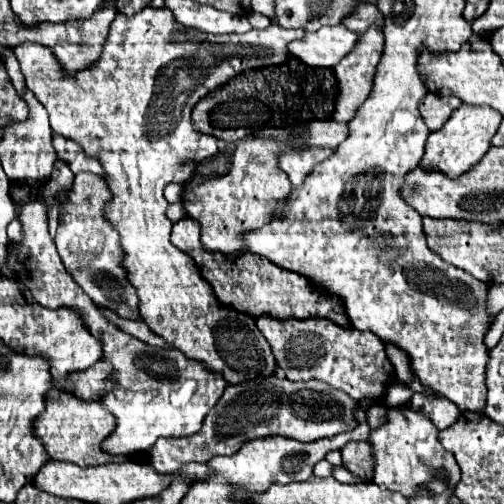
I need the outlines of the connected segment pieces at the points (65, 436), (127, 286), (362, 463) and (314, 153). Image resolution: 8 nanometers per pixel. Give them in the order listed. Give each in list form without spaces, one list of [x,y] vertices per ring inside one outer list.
[[[52,387],[50,395],[46,395],[46,411],[42,411],[38,419],[34,419],[34,435],[42,439],[48,457],[56,461],[70,461],[80,467],[122,463],[126,461],[126,457],[112,457],[102,451],[102,439],[110,435],[114,425],[114,415],[108,413],[102,405],[86,403],[84,399],[74,399],[74,395]]]
[[[76,175],[68,203],[64,203],[60,211],[60,225],[56,235],[58,255],[76,283],[96,305],[114,311],[122,319],[140,321],[142,317],[138,315],[138,295],[132,283],[126,283],[126,271],[122,271],[122,245],[118,243],[118,231],[114,231],[114,227],[110,227],[102,215],[102,203],[106,203],[106,199],[110,199],[110,191],[106,191],[106,183],[102,183],[98,175]]]
[[[362,439],[358,443],[346,443],[340,449],[342,465],[358,479],[370,481],[374,477],[374,449],[370,439]]]
[[[314,147],[308,151],[296,151],[296,155],[286,155],[286,151],[282,151],[278,155],[278,165],[288,175],[292,185],[300,187],[302,179],[306,175],[310,175],[312,167],[322,163],[324,159],[328,159],[332,153],[334,153],[334,149],[330,149],[330,147],[324,147],[324,149]]]

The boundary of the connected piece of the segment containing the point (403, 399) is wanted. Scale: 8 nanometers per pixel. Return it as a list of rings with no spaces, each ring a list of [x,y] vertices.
[[[401,382],[391,386],[386,394],[386,403],[391,406],[398,406],[407,403],[413,395],[412,390]]]

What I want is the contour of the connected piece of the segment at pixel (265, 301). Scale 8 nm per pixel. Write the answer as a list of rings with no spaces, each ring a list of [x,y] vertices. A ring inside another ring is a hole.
[[[190,217],[180,219],[172,227],[172,243],[190,255],[194,263],[198,263],[198,269],[202,271],[202,279],[214,287],[214,295],[218,295],[218,303],[224,307],[234,307],[236,311],[242,311],[250,317],[258,315],[270,315],[278,319],[306,319],[306,317],[326,317],[342,327],[350,327],[348,317],[344,313],[344,307],[338,297],[330,297],[320,293],[310,285],[310,281],[298,273],[280,269],[278,265],[270,263],[268,259],[262,259],[260,255],[238,255],[234,263],[226,263],[226,255],[218,251],[206,251],[200,243],[201,228]]]

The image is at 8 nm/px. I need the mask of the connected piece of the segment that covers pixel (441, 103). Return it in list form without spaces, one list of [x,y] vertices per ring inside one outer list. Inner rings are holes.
[[[428,93],[422,101],[422,119],[430,131],[438,131],[450,119],[452,111],[460,105],[462,101],[454,101],[454,97],[436,97]]]

